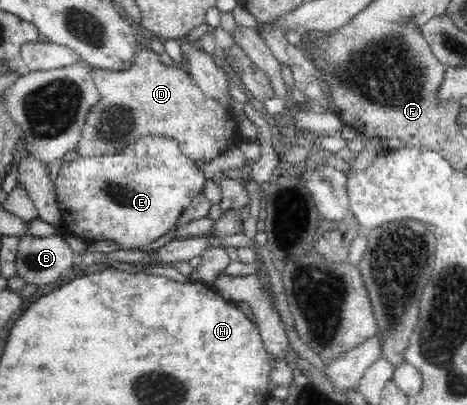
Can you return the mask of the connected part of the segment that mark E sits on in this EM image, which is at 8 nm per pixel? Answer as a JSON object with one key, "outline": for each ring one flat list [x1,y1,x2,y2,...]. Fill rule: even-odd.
{"outline":[[158,135,137,139,121,154,69,158,63,162,58,174,53,184,61,211,61,232,78,236,89,243,100,240,111,242,121,250,141,249,167,234,181,213,204,189,206,182,202,170,198,170,195,161,181,152,177,141]]}

